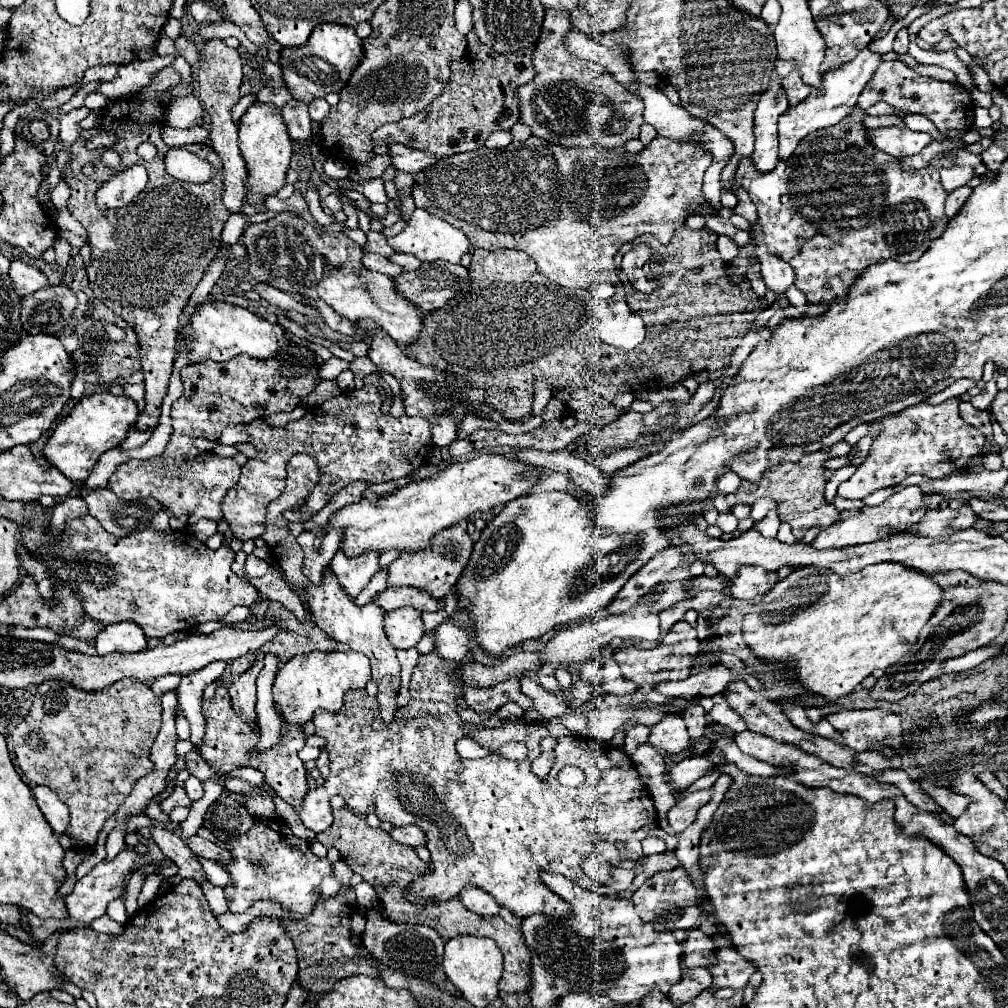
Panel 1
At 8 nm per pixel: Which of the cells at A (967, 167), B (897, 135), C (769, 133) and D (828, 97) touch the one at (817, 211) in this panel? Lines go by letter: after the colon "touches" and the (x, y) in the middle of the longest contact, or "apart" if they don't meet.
A: touches (941, 183)
B: touches (881, 149)
C: touches (759, 169)
D: touches (845, 117)

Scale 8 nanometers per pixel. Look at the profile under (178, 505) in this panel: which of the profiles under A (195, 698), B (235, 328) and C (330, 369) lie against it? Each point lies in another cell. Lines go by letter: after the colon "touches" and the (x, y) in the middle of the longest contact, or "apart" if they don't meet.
A: apart
B: touches (245, 354)
C: touches (317, 373)

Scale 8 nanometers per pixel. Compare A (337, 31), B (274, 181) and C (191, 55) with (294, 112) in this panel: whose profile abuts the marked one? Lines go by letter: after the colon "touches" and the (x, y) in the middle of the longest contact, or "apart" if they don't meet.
A: touches (299, 99)
B: touches (286, 126)
C: apart

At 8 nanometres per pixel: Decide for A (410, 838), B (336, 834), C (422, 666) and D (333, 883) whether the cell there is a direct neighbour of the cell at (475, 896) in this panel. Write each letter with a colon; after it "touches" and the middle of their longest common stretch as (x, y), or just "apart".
A: apart
B: touches (474, 911)
C: touches (482, 890)
D: apart

